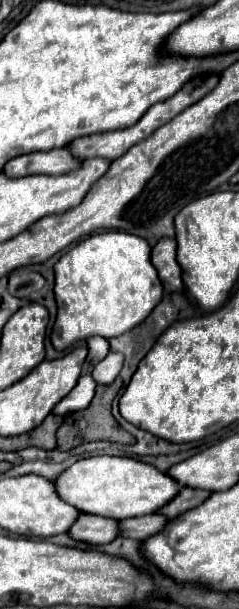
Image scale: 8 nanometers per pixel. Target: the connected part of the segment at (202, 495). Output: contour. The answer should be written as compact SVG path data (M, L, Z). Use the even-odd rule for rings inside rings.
M185 488L181 496L175 496L175 500L171 500L171 504L167 504L167 508L163 508L163 512L167 512L167 516L177 518L179 514L185 514L193 508L197 508L199 504L203 504L213 492L207 490L199 490L199 488Z

